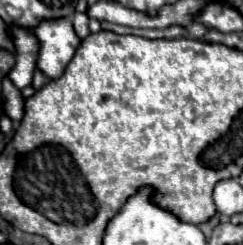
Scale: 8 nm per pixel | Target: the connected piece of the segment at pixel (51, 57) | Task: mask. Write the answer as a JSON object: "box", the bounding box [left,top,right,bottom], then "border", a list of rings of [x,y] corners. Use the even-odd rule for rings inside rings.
{"box":[28,18,80,78],"border":[[[52,18],[42,20],[38,26],[28,28],[38,40],[38,58],[36,68],[46,78],[60,78],[66,64],[72,60],[80,46],[80,38],[72,26],[70,18]]]}

